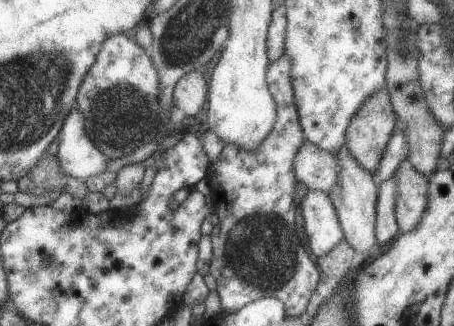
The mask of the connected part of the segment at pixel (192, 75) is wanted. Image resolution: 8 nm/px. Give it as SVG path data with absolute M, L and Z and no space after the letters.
M202 71L187 72L179 77L172 88L172 103L185 117L193 117L203 109L207 92L207 81Z

